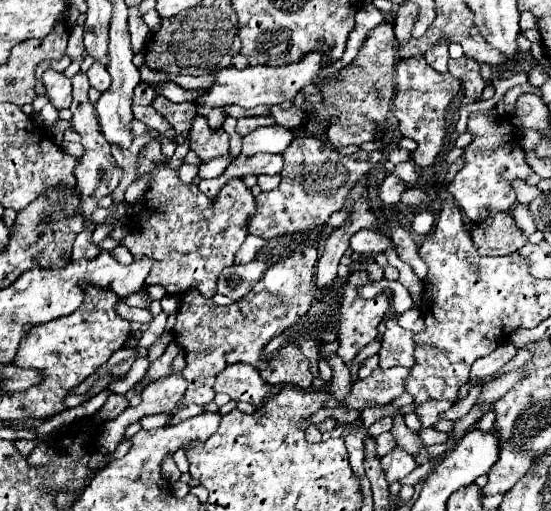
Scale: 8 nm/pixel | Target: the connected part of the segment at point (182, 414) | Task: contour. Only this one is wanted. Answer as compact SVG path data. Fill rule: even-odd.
M192 404L189 407L184 407L173 414L166 426L176 425L185 419L201 414L203 411L204 408L196 404Z

